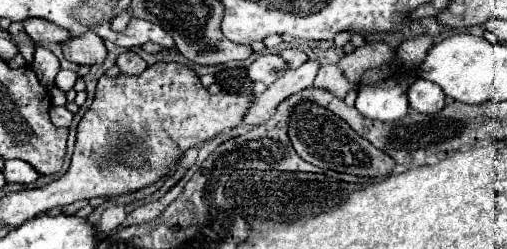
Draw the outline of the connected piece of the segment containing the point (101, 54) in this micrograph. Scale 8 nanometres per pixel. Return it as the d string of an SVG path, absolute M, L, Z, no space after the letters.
M85 33L81 37L73 37L63 45L63 57L77 65L95 65L103 63L107 57L105 43L95 33Z

